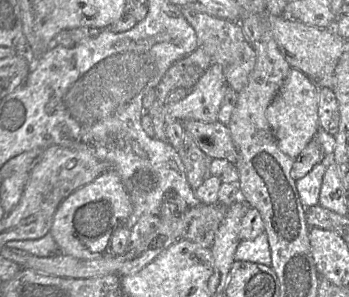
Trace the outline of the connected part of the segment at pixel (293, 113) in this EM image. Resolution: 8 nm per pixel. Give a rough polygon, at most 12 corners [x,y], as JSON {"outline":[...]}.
{"outline":[[291,68],[266,109],[295,159],[319,125],[319,86]]}

